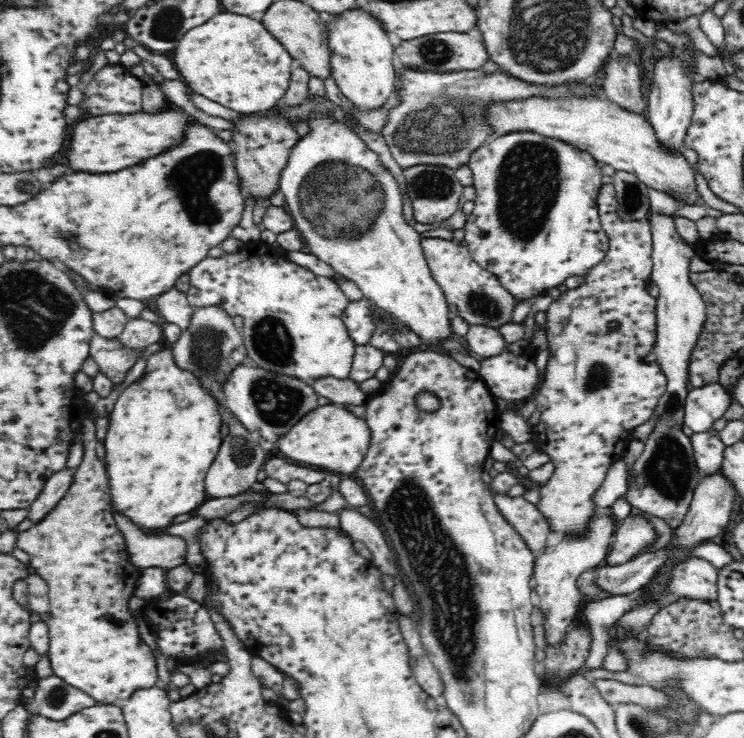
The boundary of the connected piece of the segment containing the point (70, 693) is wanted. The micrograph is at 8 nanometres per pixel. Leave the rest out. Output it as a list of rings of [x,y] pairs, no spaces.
[[[56,675],[41,679],[32,676],[32,679],[36,682],[34,706],[37,714],[56,722],[64,721],[75,712],[98,704],[86,692],[70,686]]]

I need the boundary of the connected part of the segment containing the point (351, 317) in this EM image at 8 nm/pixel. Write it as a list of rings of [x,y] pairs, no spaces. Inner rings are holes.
[[[365,297],[359,301],[349,301],[344,309],[343,321],[347,333],[358,346],[369,344],[372,333],[376,329],[376,326],[371,323],[375,313],[370,309],[369,301]]]

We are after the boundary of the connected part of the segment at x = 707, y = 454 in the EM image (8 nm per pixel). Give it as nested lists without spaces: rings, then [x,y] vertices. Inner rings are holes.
[[[698,432],[691,436],[693,454],[702,477],[710,477],[721,470],[723,464],[724,443],[719,435]]]

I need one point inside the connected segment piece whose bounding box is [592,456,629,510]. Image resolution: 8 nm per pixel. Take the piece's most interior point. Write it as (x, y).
(616, 484)

